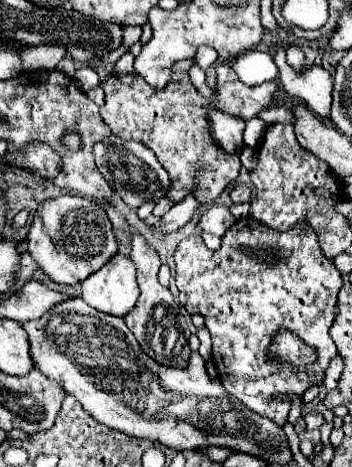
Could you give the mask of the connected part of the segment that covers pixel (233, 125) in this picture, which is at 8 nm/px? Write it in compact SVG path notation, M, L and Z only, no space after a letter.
M207 108L207 112L209 112L209 128L211 128L213 140L217 140L217 144L227 154L241 152L245 148L245 142L243 142L245 122L237 116L225 114L219 108Z

